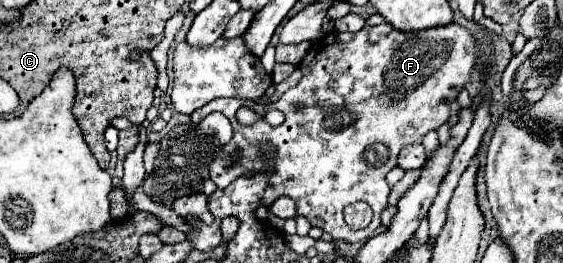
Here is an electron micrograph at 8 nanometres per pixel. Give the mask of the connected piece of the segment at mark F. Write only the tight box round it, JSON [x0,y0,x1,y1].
[191,22,475,242]

